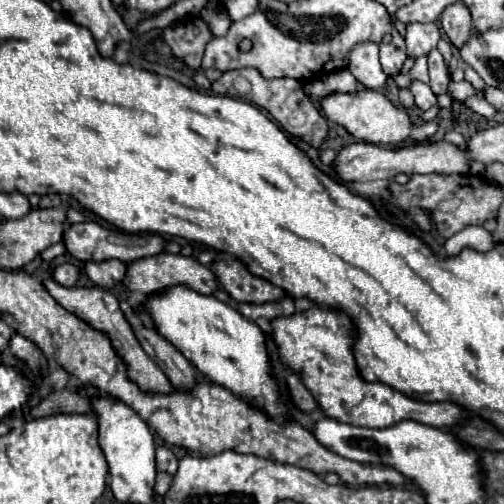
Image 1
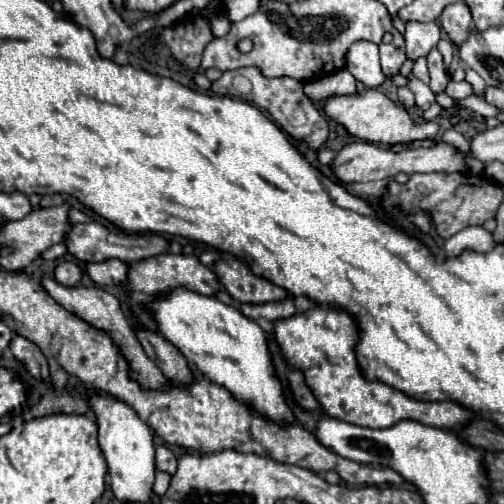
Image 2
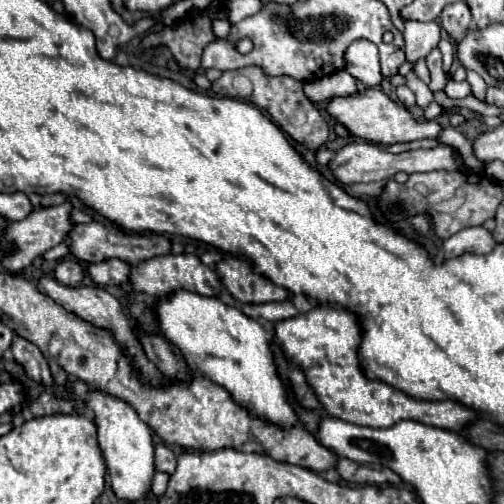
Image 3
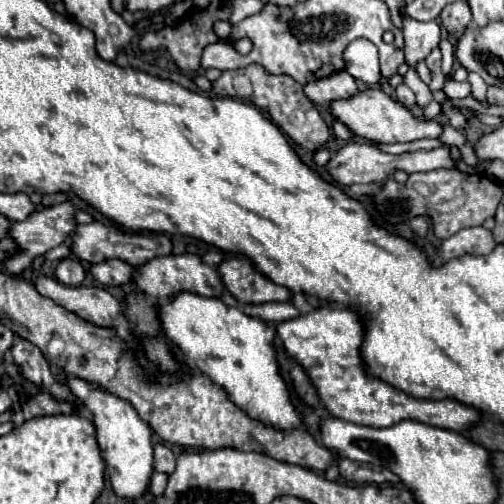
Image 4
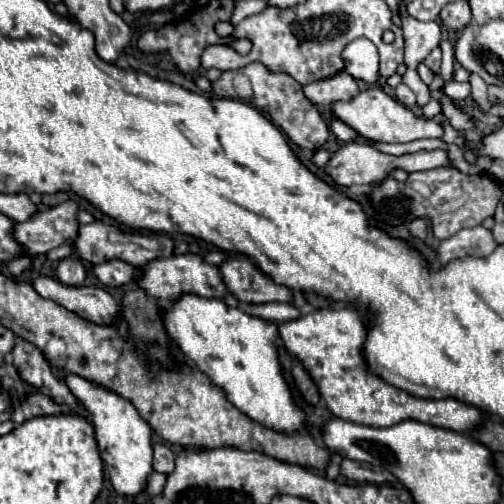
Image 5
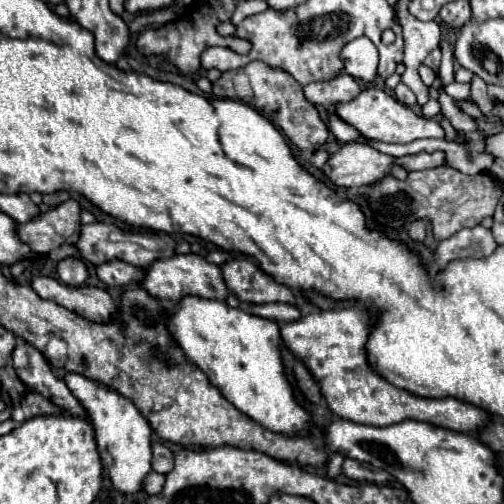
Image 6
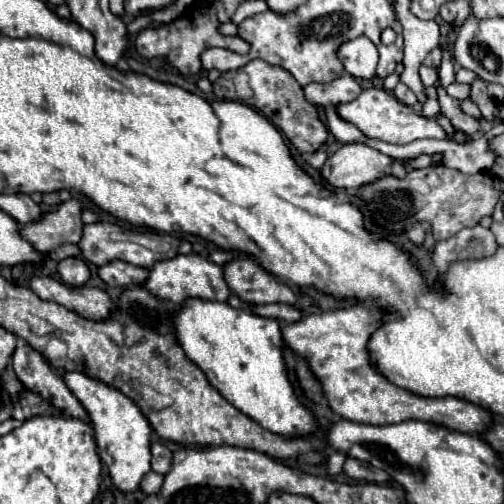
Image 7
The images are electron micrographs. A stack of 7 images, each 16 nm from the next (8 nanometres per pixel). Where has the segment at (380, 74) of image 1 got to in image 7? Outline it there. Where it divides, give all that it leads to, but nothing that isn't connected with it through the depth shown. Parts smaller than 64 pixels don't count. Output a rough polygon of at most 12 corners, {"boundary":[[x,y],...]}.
{"boundary":[[366,36],[344,42],[338,58],[346,74],[370,80],[378,52]]}

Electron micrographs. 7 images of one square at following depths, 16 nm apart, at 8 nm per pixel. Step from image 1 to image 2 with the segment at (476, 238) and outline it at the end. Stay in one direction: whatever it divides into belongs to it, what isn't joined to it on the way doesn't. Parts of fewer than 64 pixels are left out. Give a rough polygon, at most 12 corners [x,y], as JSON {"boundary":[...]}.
{"boundary":[[468,226],[444,242],[446,258],[464,250],[486,254],[496,242],[482,226]]}

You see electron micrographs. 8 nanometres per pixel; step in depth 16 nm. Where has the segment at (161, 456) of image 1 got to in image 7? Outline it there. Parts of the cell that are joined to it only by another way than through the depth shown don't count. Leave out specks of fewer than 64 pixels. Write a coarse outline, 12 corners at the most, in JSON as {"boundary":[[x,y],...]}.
{"boundary":[[152,444],[152,470],[166,474],[172,468],[172,452]]}

